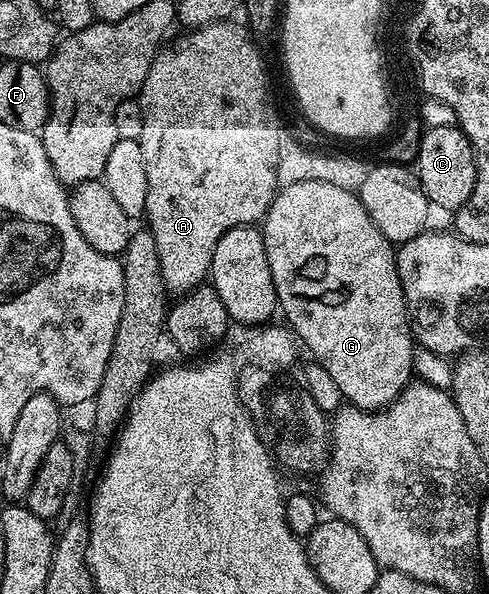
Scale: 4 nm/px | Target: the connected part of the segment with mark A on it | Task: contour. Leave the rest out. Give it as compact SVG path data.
M228 20L203 25L200 29L186 32L186 37L181 37L173 46L162 48L151 63L151 71L147 71L147 79L141 84L139 100L143 111L143 159L147 162L147 203L144 216L149 217L148 230L155 239L155 247L159 251L159 265L165 280L165 288L170 294L184 295L197 288L209 277L211 259L215 251L215 243L223 239L227 231L240 225L256 226L264 222L265 212L271 207L273 198L279 192L276 168L279 167L279 135L283 124L277 118L277 109L269 98L269 77L265 74L265 65L261 62L261 53L252 45L250 34L237 25L229 25Z

